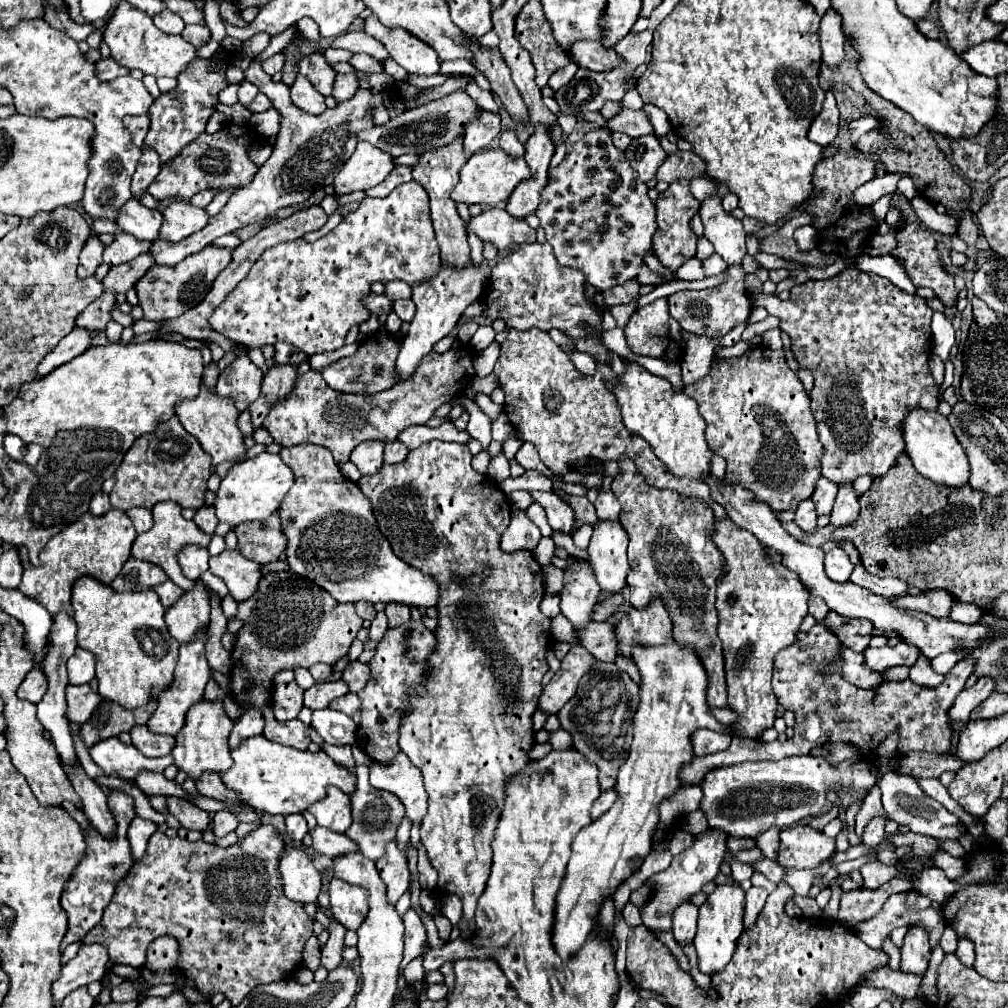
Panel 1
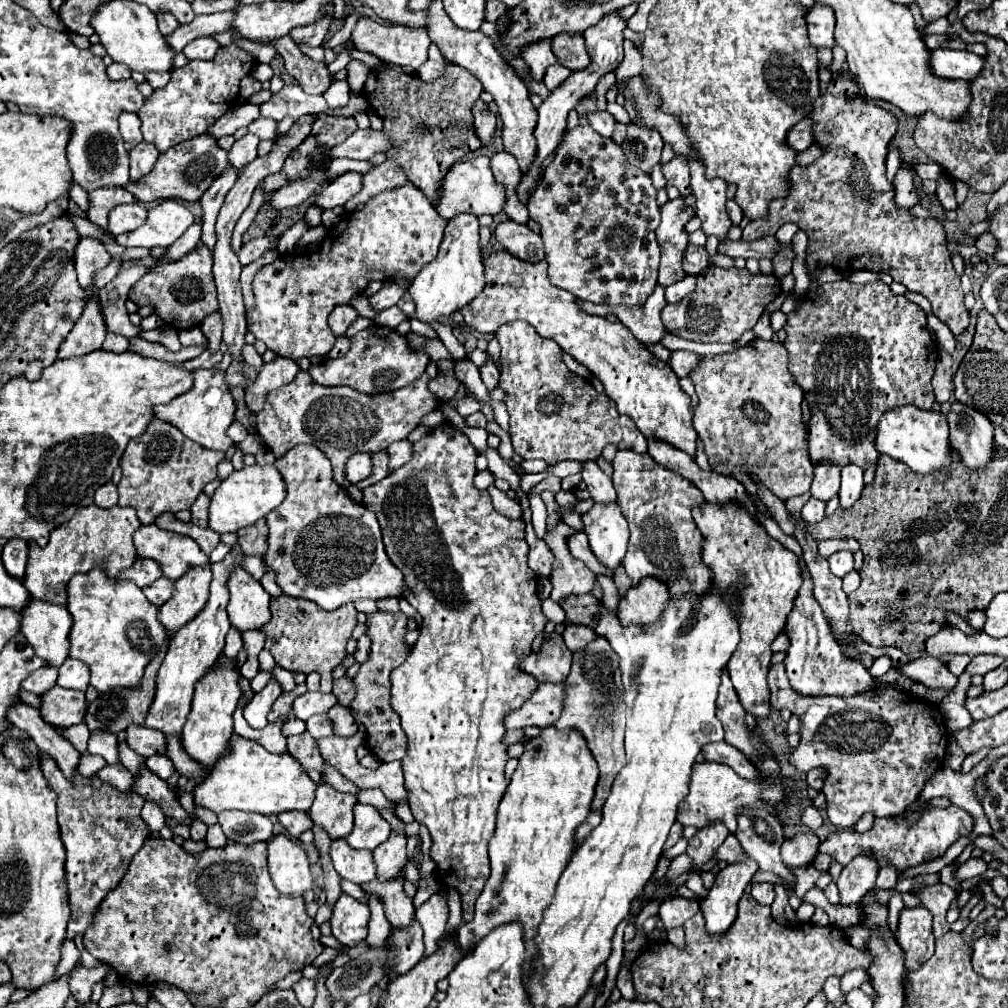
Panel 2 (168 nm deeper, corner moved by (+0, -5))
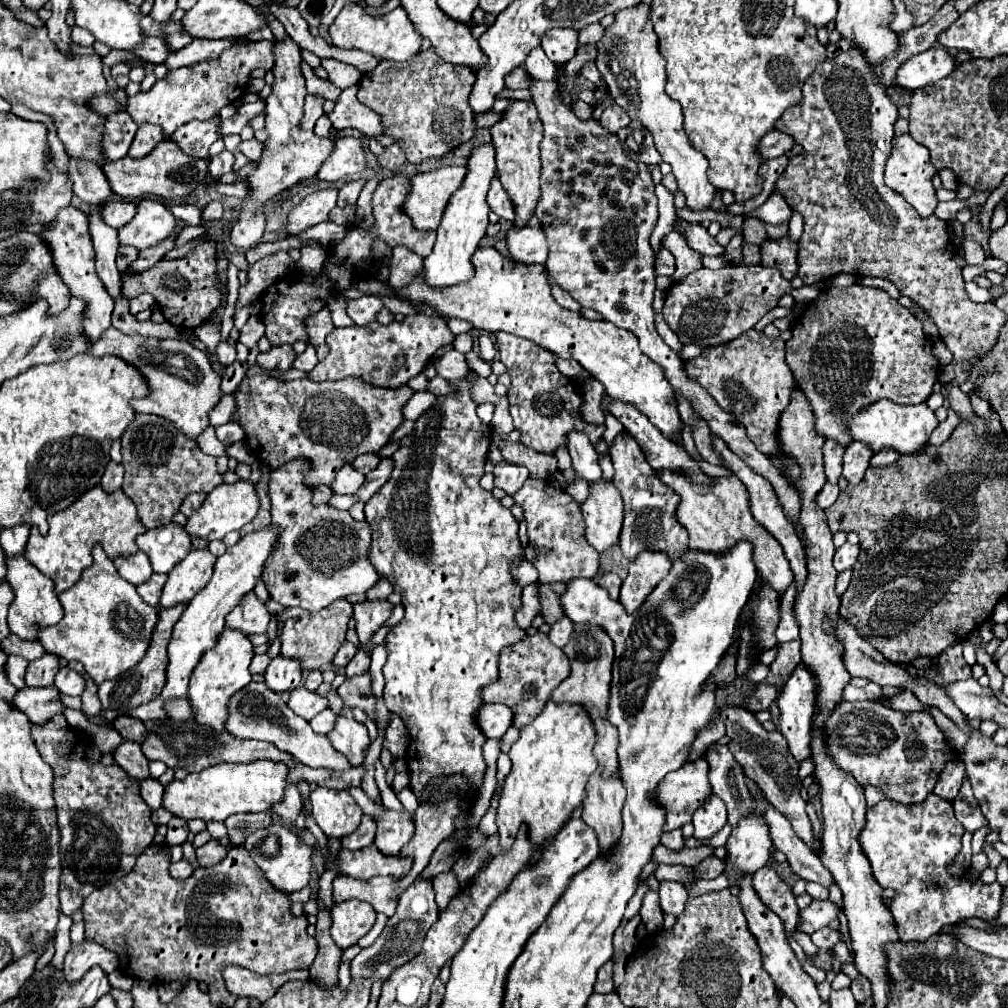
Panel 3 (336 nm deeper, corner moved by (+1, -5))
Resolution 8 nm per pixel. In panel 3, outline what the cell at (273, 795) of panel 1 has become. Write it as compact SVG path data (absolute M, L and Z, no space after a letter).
M257 759L251 763L217 763L201 773L189 773L185 779L169 783L165 787L163 795L163 807L171 811L173 815L189 821L189 819L203 819L203 821L225 821L233 813L261 813L269 811L275 803L283 801L285 789L289 787L289 767L281 761L269 761L269 759Z

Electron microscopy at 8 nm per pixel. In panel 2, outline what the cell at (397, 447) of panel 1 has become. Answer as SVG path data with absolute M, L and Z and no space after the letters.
M382 451L382 453L372 455L372 473L370 473L368 479L364 479L364 481L358 483L358 489L366 489L368 485L384 479L386 475L388 475L388 453Z

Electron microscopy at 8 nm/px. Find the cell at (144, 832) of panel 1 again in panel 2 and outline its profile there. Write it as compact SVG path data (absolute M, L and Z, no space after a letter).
M150 801L142 807L142 819L150 827L150 831L160 831L164 827L164 813L160 813L160 805L150 805Z

